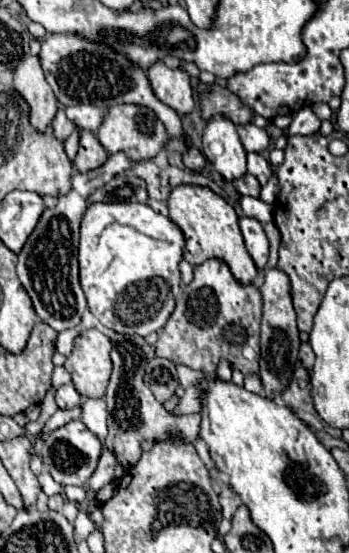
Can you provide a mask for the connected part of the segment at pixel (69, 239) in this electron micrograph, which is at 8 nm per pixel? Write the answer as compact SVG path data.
M112 154L100 168L84 174L80 172L74 174L72 190L58 200L56 208L44 210L36 230L30 234L28 242L24 244L24 250L18 254L18 266L16 266L18 278L26 288L28 296L32 298L34 310L40 316L40 320L52 326L56 332L78 326L86 310L86 296L78 282L78 260L76 260L78 228L84 210L88 208L86 200L90 194L94 194L96 188L104 186L106 182L112 180L112 176L124 172L126 168L132 168L132 162L124 154Z

